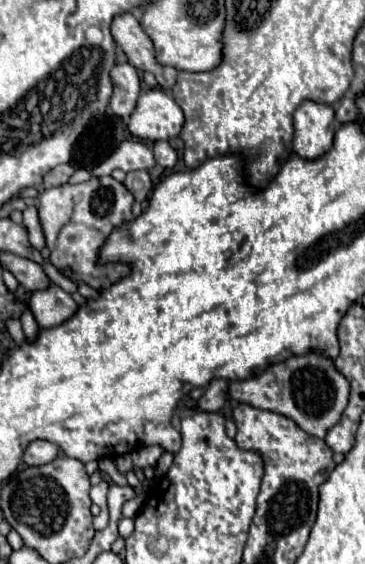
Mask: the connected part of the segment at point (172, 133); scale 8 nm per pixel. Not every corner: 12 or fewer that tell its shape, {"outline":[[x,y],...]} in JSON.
{"outline":[[162,89],[142,91],[128,129],[168,141],[184,113]]}

